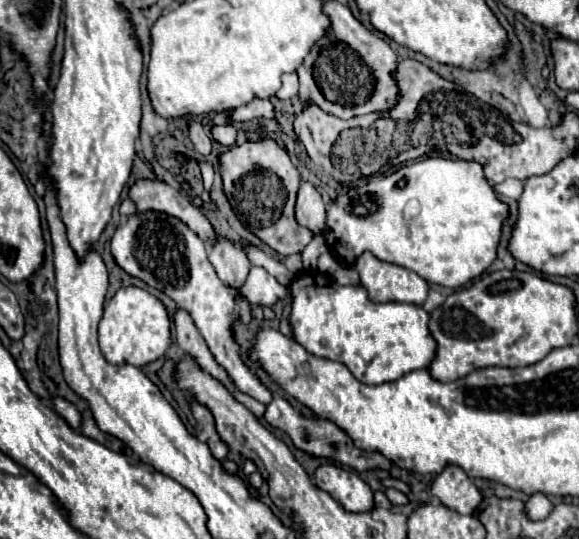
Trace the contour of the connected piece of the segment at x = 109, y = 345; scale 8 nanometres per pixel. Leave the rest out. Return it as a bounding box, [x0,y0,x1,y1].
[99,286,171,366]

